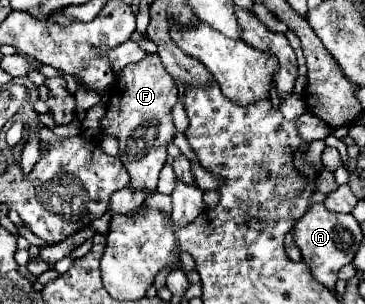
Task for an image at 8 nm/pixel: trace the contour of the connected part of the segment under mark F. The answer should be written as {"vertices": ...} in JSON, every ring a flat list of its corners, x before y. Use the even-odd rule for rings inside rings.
{"vertices":[[147,54,141,62,121,70,111,86,107,112,101,120,101,130,119,140,121,162,129,170,135,190,157,190,157,178,167,162,167,144,175,136,171,110,177,104,177,86,161,64,159,54]]}

